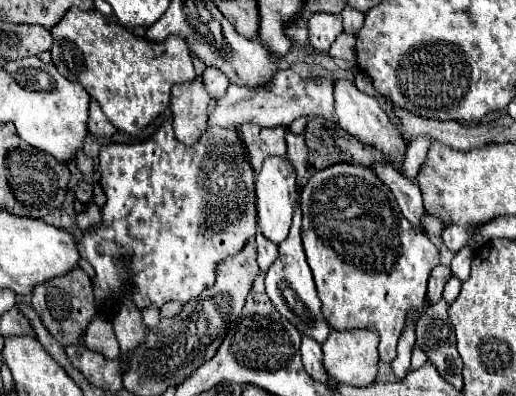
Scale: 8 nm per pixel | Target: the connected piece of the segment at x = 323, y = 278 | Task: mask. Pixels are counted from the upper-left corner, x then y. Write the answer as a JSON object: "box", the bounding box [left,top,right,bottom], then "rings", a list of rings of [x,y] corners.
{"box":[302,164,440,362],"rings":[[[334,164],[318,170],[302,188],[302,244],[330,328],[376,330],[380,336],[380,362],[392,362],[396,358],[398,338],[406,328],[406,316],[420,312],[426,304],[426,282],[432,268],[440,262],[436,246],[422,230],[406,222],[394,194],[374,170],[354,164]]]}

